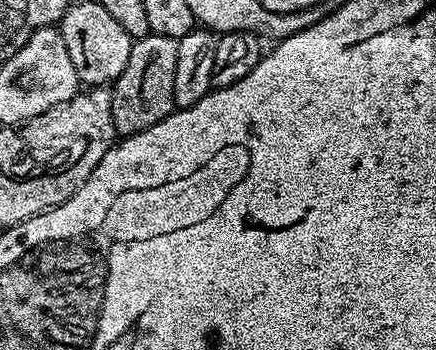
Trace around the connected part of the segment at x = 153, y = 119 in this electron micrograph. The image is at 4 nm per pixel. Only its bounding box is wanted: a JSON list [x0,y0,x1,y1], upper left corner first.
[110,34,177,138]

